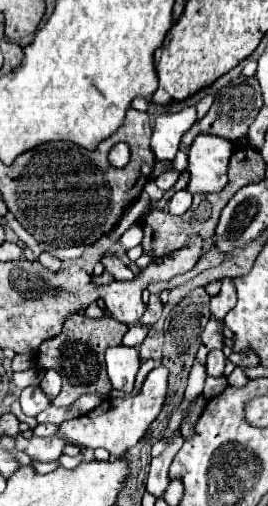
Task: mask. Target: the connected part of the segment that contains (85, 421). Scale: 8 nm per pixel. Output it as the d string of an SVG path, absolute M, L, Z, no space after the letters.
M161 365L147 375L141 391L135 397L131 397L131 395L123 397L123 399L109 397L107 401L103 401L99 407L95 407L87 415L81 415L79 419L63 421L55 435L51 435L51 437L31 437L31 439L23 439L21 435L17 435L17 443L19 443L21 451L27 453L31 459L39 459L39 461L45 461L45 463L57 461L59 455L63 453L63 447L69 445L69 443L71 445L81 445L85 449L103 447L111 455L119 457L127 449L137 445L139 439L143 439L145 433L149 431L155 417L159 417L159 413L165 405L165 399L167 399L167 387L169 387L167 381L169 381L169 369Z

